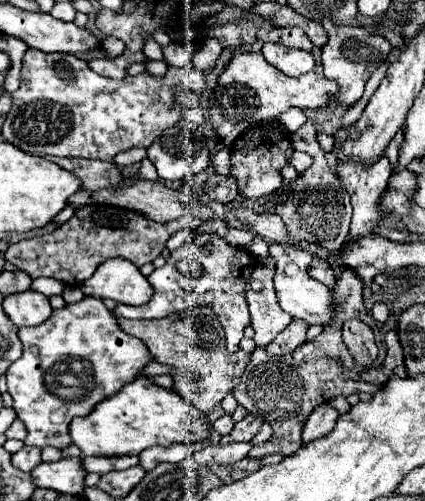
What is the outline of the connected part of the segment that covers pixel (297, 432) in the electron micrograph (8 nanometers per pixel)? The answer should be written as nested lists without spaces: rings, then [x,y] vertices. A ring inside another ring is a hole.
[[[330,326],[324,328],[324,332],[296,348],[294,352],[276,358],[268,356],[264,348],[256,348],[252,352],[252,358],[246,366],[246,372],[240,380],[240,384],[232,390],[236,400],[250,412],[262,416],[274,430],[272,438],[264,444],[252,446],[250,458],[262,458],[264,454],[280,452],[282,456],[294,454],[302,446],[302,426],[310,412],[320,406],[322,402],[334,398],[334,396],[350,396],[358,392],[370,392],[374,394],[376,388],[372,384],[366,384],[360,380],[358,364],[354,364],[352,356],[346,352],[346,346],[342,344],[340,330],[330,332]],[[270,372],[270,376],[268,376]],[[274,374],[274,378],[272,378]]]

